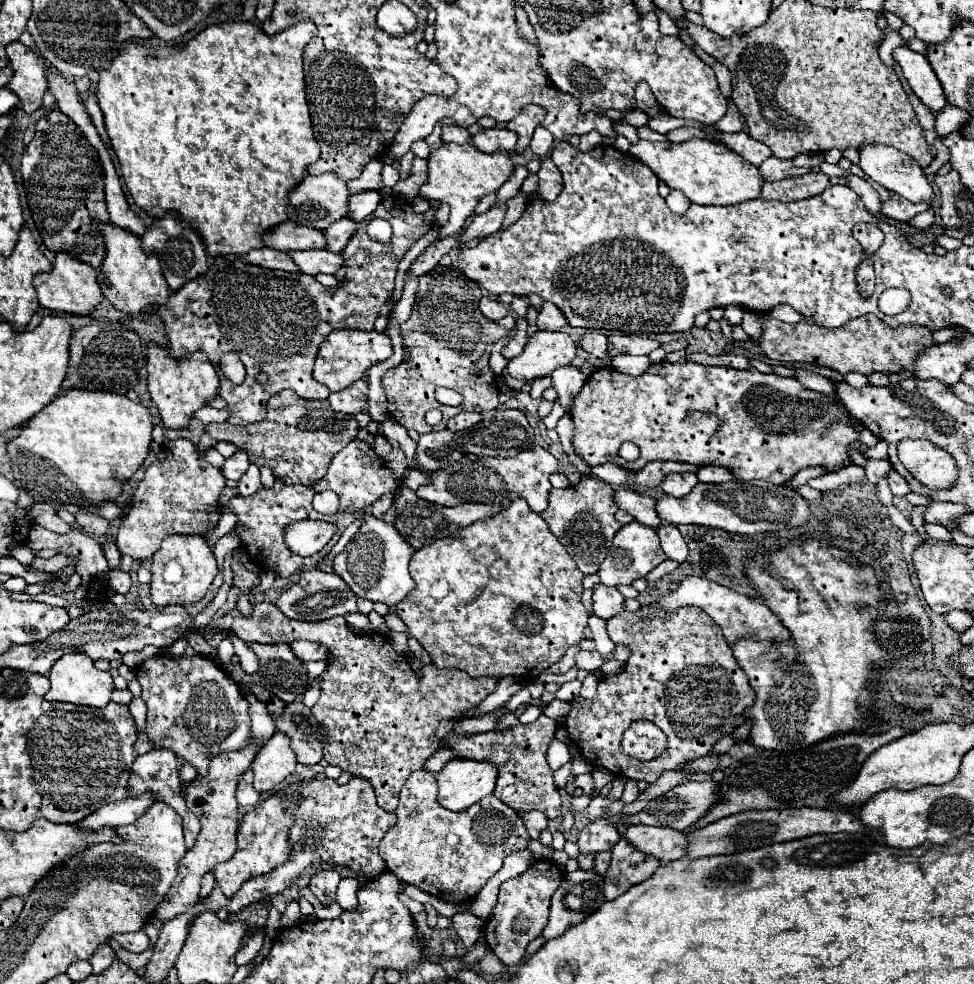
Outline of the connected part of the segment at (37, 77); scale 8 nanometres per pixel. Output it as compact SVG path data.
M11 42L7 46L7 56L9 56L9 64L13 68L13 78L7 84L7 88L19 96L21 108L27 114L31 114L41 106L43 92L47 90L45 60L37 58L21 42Z

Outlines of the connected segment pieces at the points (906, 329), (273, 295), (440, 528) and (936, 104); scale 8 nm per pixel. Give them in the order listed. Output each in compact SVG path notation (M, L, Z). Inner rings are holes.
M865 314L849 320L839 328L825 328L813 320L801 320L797 324L787 324L775 318L765 318L761 328L761 338L749 338L751 344L759 346L761 352L777 362L809 362L817 366L829 366L841 374L847 372L899 372L901 368L913 368L913 356L929 344L935 344L931 330L927 326L897 326L891 328L875 314Z
M385 196L373 218L383 218L391 224L391 240L371 242L365 232L365 222L361 222L341 252L347 276L341 280L343 284L333 288L315 282L313 276L253 266L237 256L215 256L201 278L173 290L165 306L155 306L155 312L167 326L171 354L181 358L195 350L207 352L219 372L219 396L227 402L227 422L231 424L265 420L267 400L287 388L295 390L297 396L305 400L325 400L329 394L327 386L315 382L311 376L319 346L333 330L345 328L341 322L351 322L351 330L373 330L381 306L393 294L393 280L401 258L417 238L435 224L433 216L435 208L417 214L403 198ZM227 352L237 352L241 356L241 362L247 368L243 384L233 386L233 382L221 376L223 372L217 360ZM261 370L269 374L265 386L255 382L255 374Z
M403 484L399 486L399 490L395 492L395 500L397 500L397 518L395 518L395 528L399 530L399 534L415 548L423 548L425 544L431 544L439 538L445 538L445 536L453 536L457 530L477 522L477 520L483 520L483 518L489 518L493 516L495 512L503 510L509 506L509 500L503 502L503 504L493 504L493 506L487 506L487 504L475 504L475 502L469 502L469 504L459 504L455 508L447 508L447 506L439 506L439 504L433 504L433 502L425 502L423 498L419 498L413 490L405 488Z
M901 46L893 50L893 58L903 68L903 74L913 92L931 108L931 112L939 112L947 104L947 100L933 68L929 66L927 56Z

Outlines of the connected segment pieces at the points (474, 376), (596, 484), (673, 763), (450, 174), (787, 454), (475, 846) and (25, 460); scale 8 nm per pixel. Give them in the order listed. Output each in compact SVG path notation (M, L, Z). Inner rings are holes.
M437 266L419 278L419 290L413 304L411 318L401 324L401 336L407 346L407 358L383 374L381 384L385 386L389 400L389 416L403 424L407 430L413 428L419 434L443 430L447 420L459 410L495 410L499 406L499 390L495 376L489 368L489 356L493 344L507 334L507 328L485 318L479 312L481 288L479 284L465 278L455 268ZM437 388L451 388L463 396L459 408L437 402ZM439 408L443 422L431 426L425 422L425 412Z
M583 476L575 486L569 486L565 490L553 488L549 494L549 508L541 512L541 518L567 548L571 558L577 562L577 568L583 574L595 574L611 548L615 532L621 528L621 524L615 520L617 508L619 506L615 506L613 488L609 484L593 476Z
M685 606L683 610L677 610L675 614L667 614L667 618L647 618L645 624L631 622L631 618L635 616L639 618L647 616L647 608L641 608L637 612L621 612L607 620L609 638L616 645L623 643L629 647L632 654L625 662L623 672L615 676L605 676L599 680L595 698L591 700L573 698L571 712L563 720L563 728L567 730L571 740L575 740L583 758L591 766L605 768L611 774L621 776L621 778L655 782L663 772L677 770L679 764L685 764L691 758L707 756L719 738L723 738L725 734L731 734L737 726L745 724L745 712L747 708L753 706L755 692L749 684L747 674L741 670L737 660L733 658L731 648L727 648L727 642L719 626L715 626L715 622L711 622L711 618L703 614L703 610ZM633 720L651 720L667 734L669 748L659 758L641 762L623 752L621 736Z
M443 144L435 150L431 150L429 158L429 170L427 170L427 180L425 184L419 186L419 196L423 196L425 200L437 200L443 204L449 204L451 208L451 218L449 222L443 226L441 236L455 236L461 232L465 220L473 214L477 202L489 194L489 192L497 192L499 186L509 178L509 174L513 172L513 164L507 152L497 150L491 154L485 154L481 150L477 150L471 144Z
M651 364L641 376L629 376L615 368L595 370L583 384L581 392L573 398L571 418L575 422L573 446L575 452L589 464L617 464L627 470L641 470L653 460L677 460L695 466L723 466L737 482L765 480L771 484L787 484L799 470L821 466L825 472L835 472L847 466L851 444L859 440L863 424L847 416L833 396L807 390L793 378L777 374L763 374L755 368L735 370L703 364ZM633 442L639 446L641 456L635 462L625 462L619 456L619 446Z
M415 770L399 794L397 822L381 840L379 854L387 868L407 884L451 904L467 904L485 882L499 872L505 856L525 850L529 834L511 806L487 796L463 812L451 812L437 802L437 782L431 772Z
M67 390L21 426L19 436L7 442L7 454L11 458L15 480L33 500L51 502L57 508L77 514L77 524L87 534L103 536L107 534L109 522L93 512L95 502L115 500L121 494L123 484L119 482L131 478L149 454L151 428L153 422L149 410L137 402L131 402L127 396L99 390Z

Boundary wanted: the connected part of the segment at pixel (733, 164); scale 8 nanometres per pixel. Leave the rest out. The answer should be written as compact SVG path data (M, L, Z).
M691 138L687 142L647 142L639 140L629 148L629 154L635 156L641 164L653 170L653 174L665 182L671 190L681 190L695 204L737 204L743 200L759 198L763 178L755 166L743 162L733 150L723 144Z

